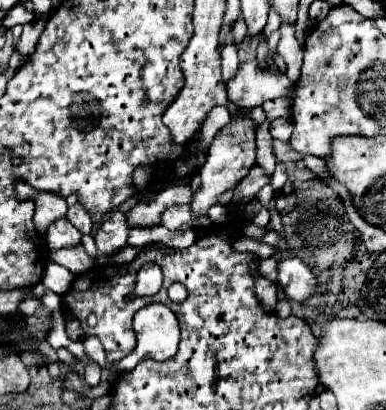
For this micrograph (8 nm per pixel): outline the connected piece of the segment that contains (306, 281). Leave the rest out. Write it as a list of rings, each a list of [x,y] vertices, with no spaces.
[[[287,256],[279,258],[277,262],[277,282],[283,288],[285,296],[297,302],[307,300],[311,294],[315,294],[317,280],[309,266],[305,266],[299,258]]]

